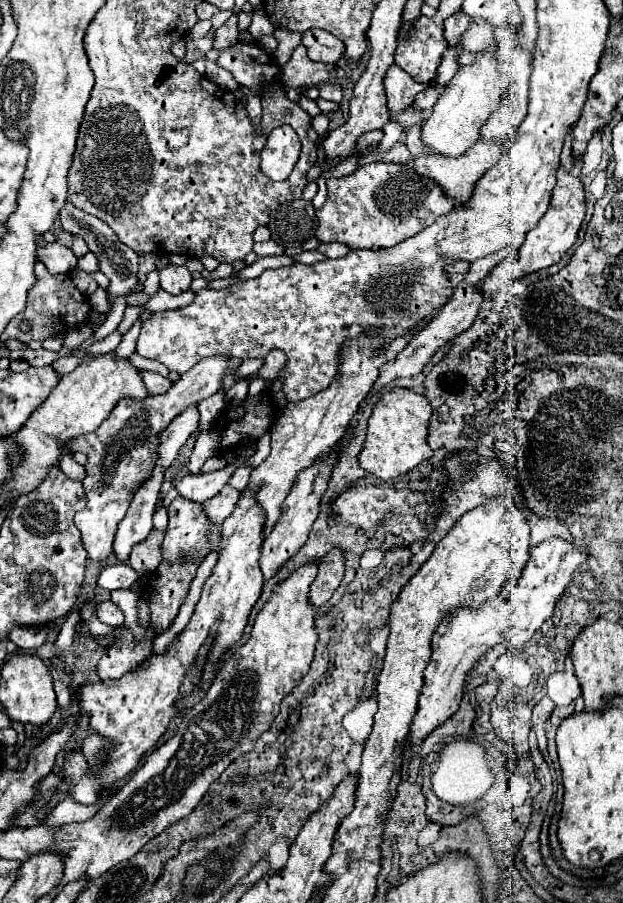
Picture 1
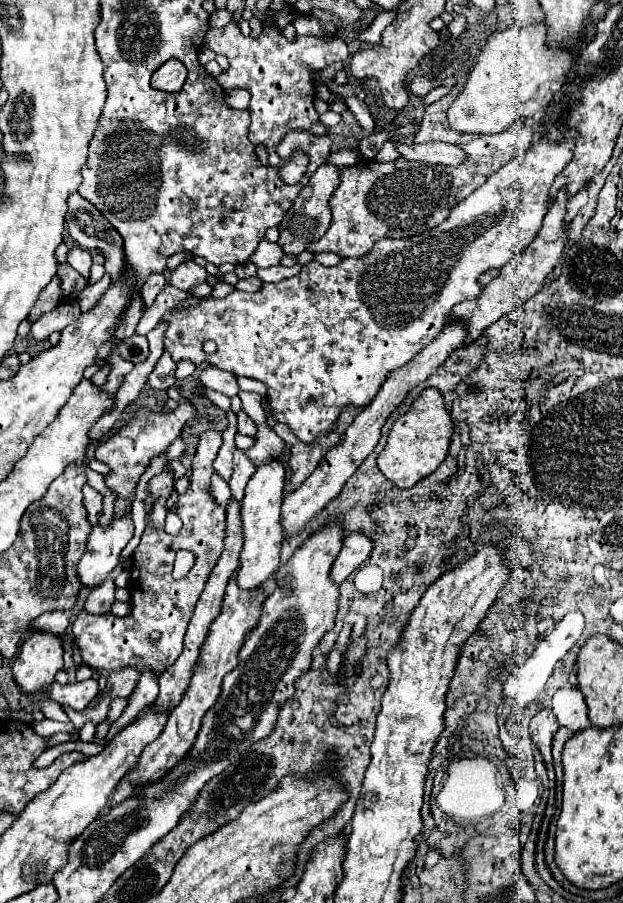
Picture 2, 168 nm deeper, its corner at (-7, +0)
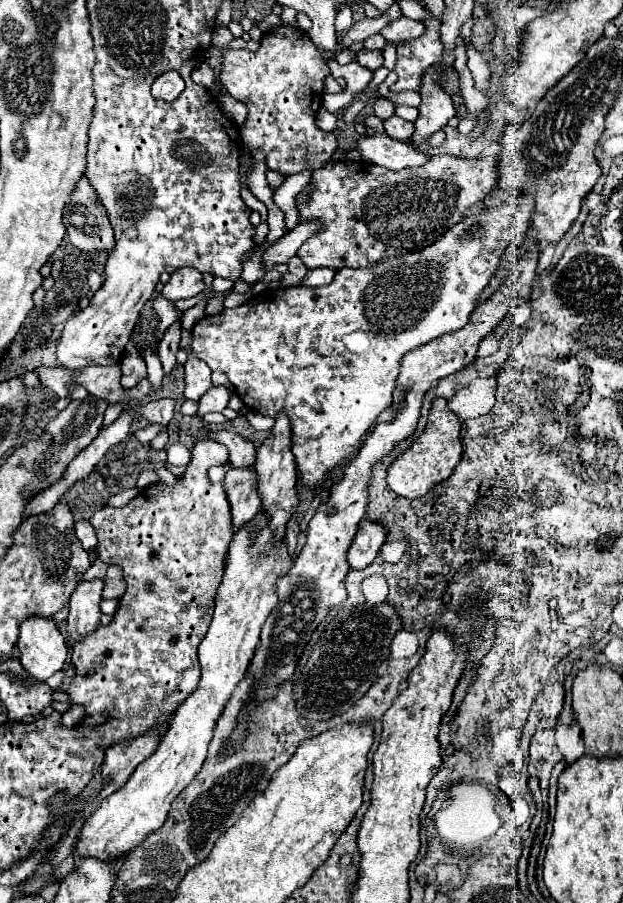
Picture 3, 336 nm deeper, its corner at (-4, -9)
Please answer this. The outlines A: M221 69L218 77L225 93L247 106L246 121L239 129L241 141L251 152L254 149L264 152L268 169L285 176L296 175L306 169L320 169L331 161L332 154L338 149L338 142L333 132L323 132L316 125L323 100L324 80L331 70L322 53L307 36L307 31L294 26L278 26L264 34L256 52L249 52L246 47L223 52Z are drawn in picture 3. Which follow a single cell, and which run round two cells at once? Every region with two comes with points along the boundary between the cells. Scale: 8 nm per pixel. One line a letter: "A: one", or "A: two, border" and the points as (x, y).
A: one

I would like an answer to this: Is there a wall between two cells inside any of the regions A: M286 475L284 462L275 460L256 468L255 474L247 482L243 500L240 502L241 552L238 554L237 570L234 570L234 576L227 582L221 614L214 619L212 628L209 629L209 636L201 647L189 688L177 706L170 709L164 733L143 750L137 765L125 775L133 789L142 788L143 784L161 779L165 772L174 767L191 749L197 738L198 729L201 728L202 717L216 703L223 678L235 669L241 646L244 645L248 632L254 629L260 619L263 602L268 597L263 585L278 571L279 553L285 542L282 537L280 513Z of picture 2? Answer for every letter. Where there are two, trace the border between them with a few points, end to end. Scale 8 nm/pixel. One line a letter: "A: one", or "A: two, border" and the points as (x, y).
A: two, border (234, 576), (233, 580), (236, 584), (247, 591), (262, 588)

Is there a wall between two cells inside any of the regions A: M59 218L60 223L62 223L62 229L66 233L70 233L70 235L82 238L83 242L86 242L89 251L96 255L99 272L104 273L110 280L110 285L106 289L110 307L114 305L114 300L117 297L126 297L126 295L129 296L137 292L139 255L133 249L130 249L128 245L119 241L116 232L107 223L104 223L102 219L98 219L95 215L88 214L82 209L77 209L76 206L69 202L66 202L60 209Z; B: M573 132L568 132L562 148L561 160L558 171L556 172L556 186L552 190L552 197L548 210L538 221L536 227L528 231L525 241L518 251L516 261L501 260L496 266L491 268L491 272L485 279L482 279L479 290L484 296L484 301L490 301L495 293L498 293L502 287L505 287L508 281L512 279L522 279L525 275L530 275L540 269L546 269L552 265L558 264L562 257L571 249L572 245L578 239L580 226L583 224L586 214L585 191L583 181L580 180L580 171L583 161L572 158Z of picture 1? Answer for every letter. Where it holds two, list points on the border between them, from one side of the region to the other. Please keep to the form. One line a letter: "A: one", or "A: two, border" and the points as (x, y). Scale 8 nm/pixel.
A: one
B: one

